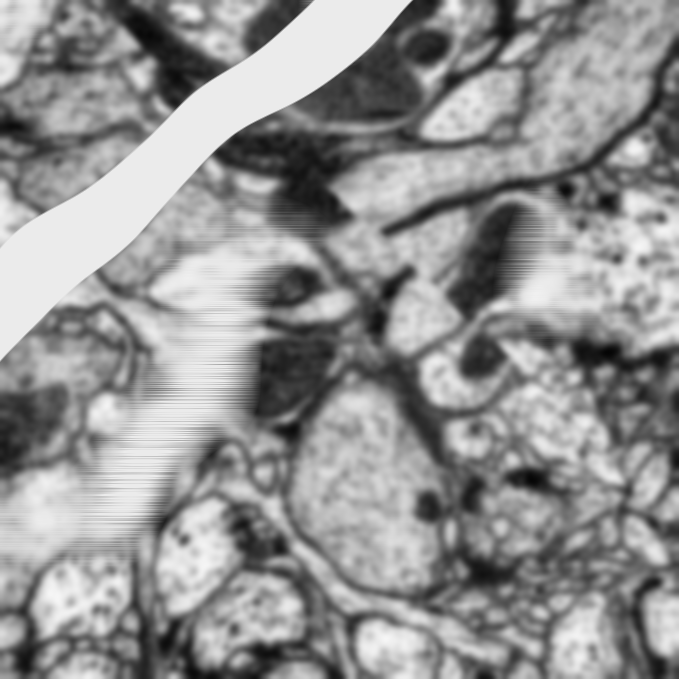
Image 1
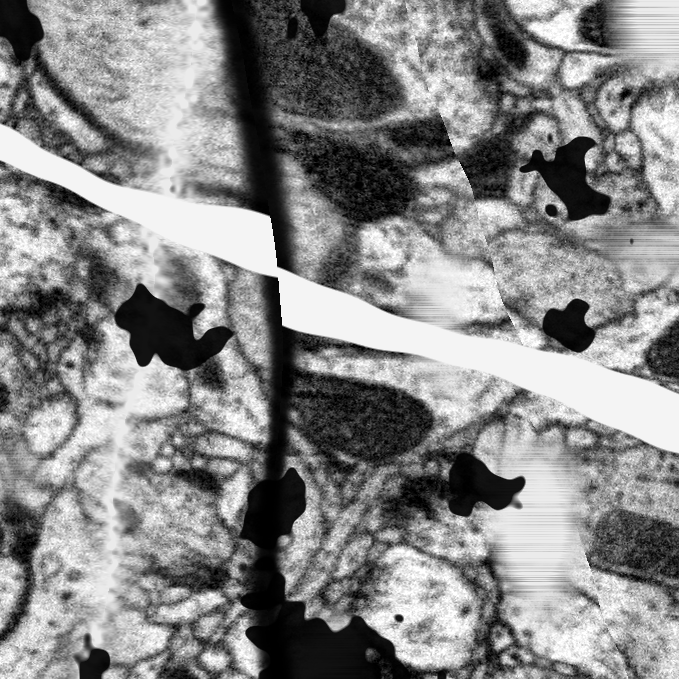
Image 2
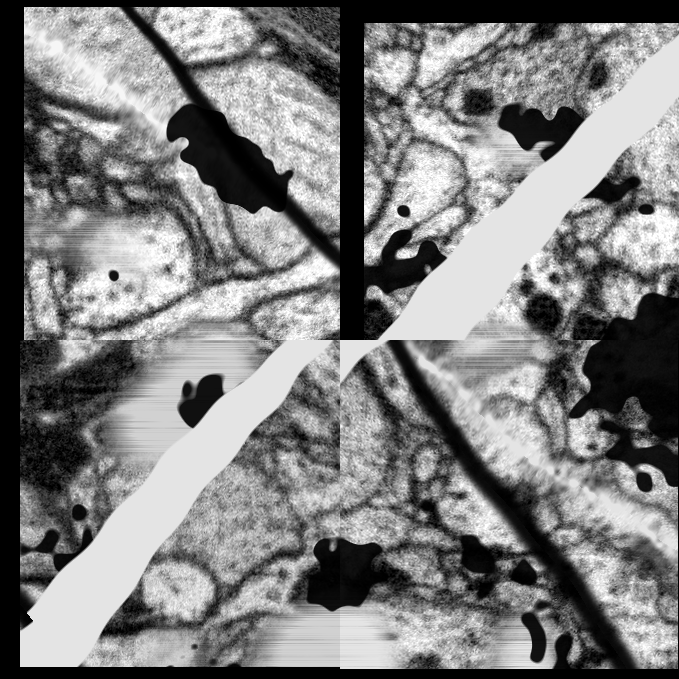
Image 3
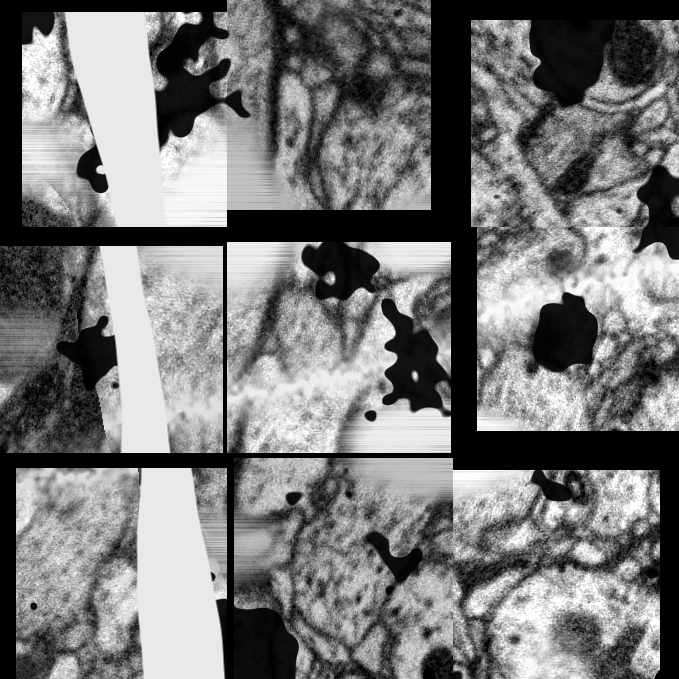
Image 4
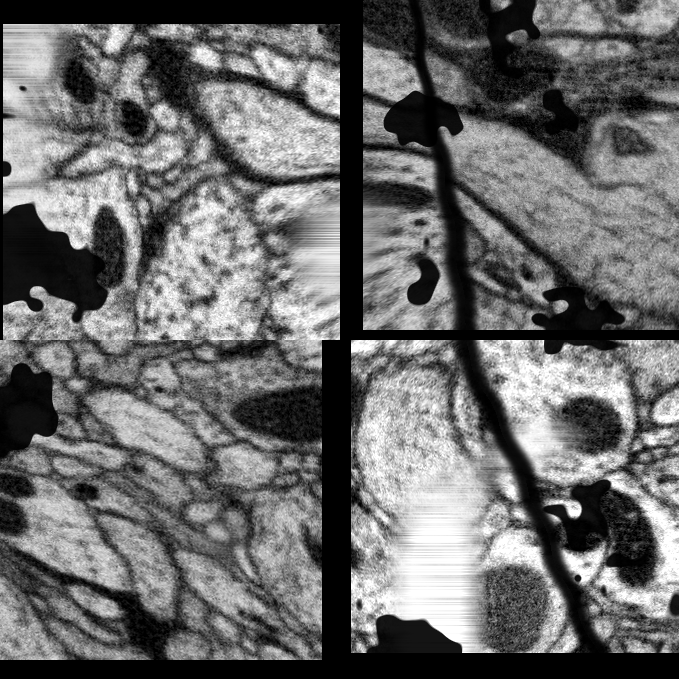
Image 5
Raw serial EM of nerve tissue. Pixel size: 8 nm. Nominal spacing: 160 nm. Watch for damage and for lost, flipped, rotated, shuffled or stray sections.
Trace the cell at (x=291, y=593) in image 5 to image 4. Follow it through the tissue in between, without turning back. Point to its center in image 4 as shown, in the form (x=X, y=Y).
(x=664, y=418)

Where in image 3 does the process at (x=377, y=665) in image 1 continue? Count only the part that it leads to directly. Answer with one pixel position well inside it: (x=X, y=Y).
(x=647, y=240)

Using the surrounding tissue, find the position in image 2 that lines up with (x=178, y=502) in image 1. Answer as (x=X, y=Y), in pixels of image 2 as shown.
(x=450, y=551)

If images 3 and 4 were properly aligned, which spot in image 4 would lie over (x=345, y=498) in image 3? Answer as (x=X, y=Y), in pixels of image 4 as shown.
(x=497, y=503)

